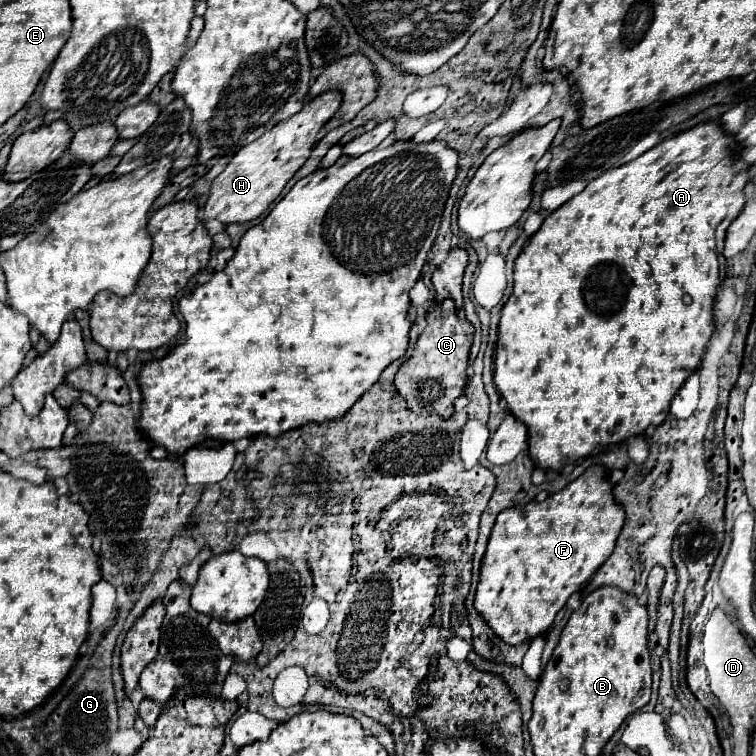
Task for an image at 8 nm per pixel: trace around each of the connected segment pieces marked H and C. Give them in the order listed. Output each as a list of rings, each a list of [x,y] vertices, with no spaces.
[[[325,91],[323,95],[307,101],[299,115],[279,121],[271,131],[263,133],[253,143],[239,149],[221,175],[215,177],[209,199],[203,207],[203,219],[217,219],[221,223],[247,223],[257,219],[283,191],[287,181],[309,159],[321,127],[339,109],[339,91]]]
[[[451,299],[437,303],[435,309],[427,311],[425,319],[427,327],[421,331],[413,355],[401,365],[399,373],[395,375],[395,387],[413,413],[437,413],[443,419],[449,419],[453,413],[453,399],[463,395],[465,389],[465,369],[473,343],[473,325],[467,319],[459,319],[455,303]]]

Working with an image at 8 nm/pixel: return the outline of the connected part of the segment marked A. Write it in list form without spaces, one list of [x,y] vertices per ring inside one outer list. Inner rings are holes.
[[[701,123],[701,125],[697,125],[697,127],[693,127],[693,129],[685,131],[685,133],[681,133],[681,135],[677,135],[677,137],[671,137],[671,139],[661,141],[661,143],[655,145],[653,149],[645,151],[641,157],[637,157],[637,159],[633,159],[633,161],[629,161],[629,163],[625,163],[625,165],[619,165],[619,167],[615,167],[615,169],[603,173],[599,179],[593,179],[591,183],[587,183],[587,187],[585,187],[579,195],[571,197],[571,199],[569,199],[567,203],[563,203],[557,211],[553,211],[553,213],[543,221],[543,225],[539,227],[539,231],[529,239],[529,243],[525,245],[525,249],[521,251],[521,255],[519,255],[517,261],[515,261],[515,285],[513,285],[513,293],[511,293],[511,297],[507,299],[507,303],[505,303],[503,311],[501,311],[499,339],[497,339],[497,347],[495,347],[495,387],[499,389],[501,397],[507,401],[507,407],[509,407],[509,411],[515,415],[515,419],[527,425],[527,433],[529,433],[529,455],[531,455],[531,459],[535,461],[537,467],[559,473],[567,463],[575,463],[575,461],[581,459],[581,457],[589,457],[589,455],[595,451],[597,445],[619,445],[619,443],[623,443],[625,439],[629,439],[629,437],[633,437],[633,435],[643,435],[647,427],[651,427],[651,425],[657,427],[657,425],[661,425],[661,423],[665,421],[665,417],[669,415],[669,403],[671,403],[671,399],[673,399],[675,393],[681,389],[681,385],[699,369],[701,355],[703,355],[703,351],[705,351],[705,347],[707,347],[707,343],[709,343],[709,339],[711,339],[711,335],[713,335],[713,329],[715,329],[715,327],[713,327],[713,303],[715,303],[715,293],[717,293],[717,289],[719,289],[719,285],[721,285],[721,281],[723,281],[723,273],[721,273],[721,265],[719,265],[719,261],[723,261],[723,255],[721,255],[721,251],[723,251],[723,239],[725,239],[725,231],[727,231],[729,223],[741,213],[741,209],[743,209],[743,205],[745,205],[745,201],[747,201],[747,197],[745,197],[745,193],[743,193],[743,187],[745,187],[745,183],[749,181],[747,169],[749,169],[749,165],[739,157],[739,145],[735,143],[735,139],[731,139],[731,135],[727,135],[727,133],[721,129],[719,123]],[[687,293],[693,297],[693,303],[691,303],[691,305],[683,305],[683,295],[687,295]]]

